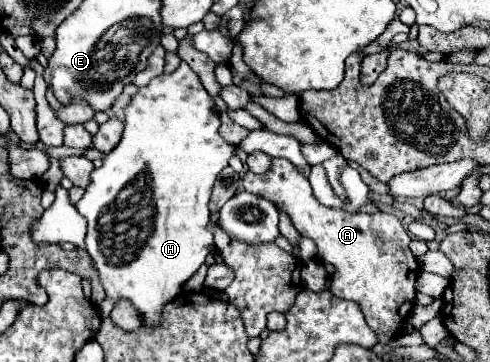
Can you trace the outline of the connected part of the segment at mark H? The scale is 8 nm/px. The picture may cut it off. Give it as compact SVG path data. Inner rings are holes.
M183 60L180 63L180 68L176 72L172 72L172 74L160 74L160 76L152 78L148 86L140 88L138 94L134 96L134 100L130 102L130 108L126 108L126 118L124 118L124 126L126 128L124 128L122 140L118 142L118 146L112 152L108 152L104 156L102 166L96 168L90 174L90 184L86 186L84 196L76 202L78 212L88 220L88 232L86 232L86 238L84 238L86 250L90 254L90 258L94 260L94 268L98 272L100 284L106 290L106 298L98 304L98 310L100 312L112 312L114 306L120 300L128 300L134 306L134 310L140 314L142 328L158 328L162 324L162 320L164 320L162 318L164 306L168 302L172 302L182 292L182 286L206 262L206 256L210 252L214 252L214 234L212 234L212 226L210 226L208 200L210 200L210 190L212 190L212 184L214 184L216 176L220 174L222 168L228 166L228 160L232 158L232 146L226 140L222 140L222 136L218 136L218 124L220 124L220 116L218 116L218 112L214 112L214 102L212 102L210 94L200 84L198 74Z

